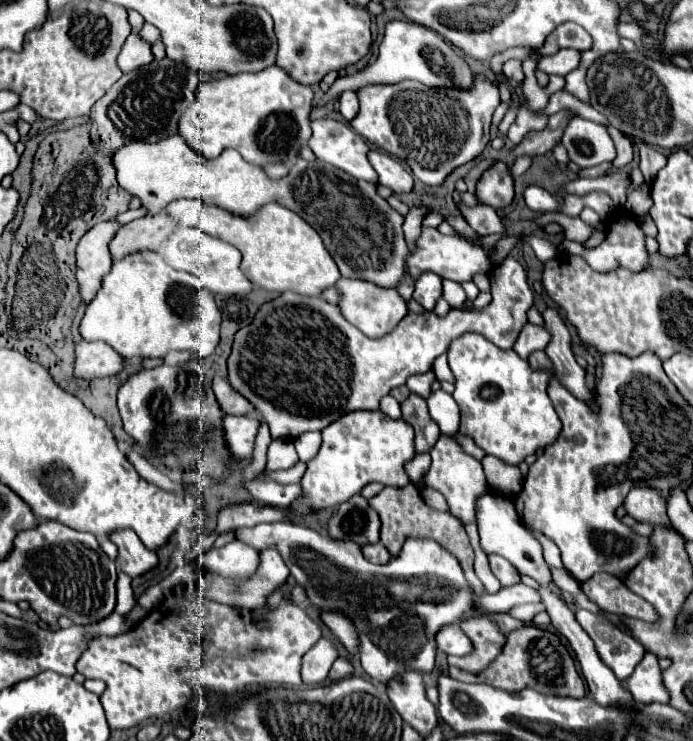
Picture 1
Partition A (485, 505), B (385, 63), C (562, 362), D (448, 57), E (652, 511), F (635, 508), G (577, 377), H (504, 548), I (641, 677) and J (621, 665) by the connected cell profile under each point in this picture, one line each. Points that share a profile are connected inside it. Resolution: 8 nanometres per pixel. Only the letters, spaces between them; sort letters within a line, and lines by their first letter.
A H
B D
C G
E F
I
J

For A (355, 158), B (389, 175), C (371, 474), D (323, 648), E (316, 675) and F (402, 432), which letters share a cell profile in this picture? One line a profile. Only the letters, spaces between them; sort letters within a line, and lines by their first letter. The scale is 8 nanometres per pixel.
A
B
C F
D E

